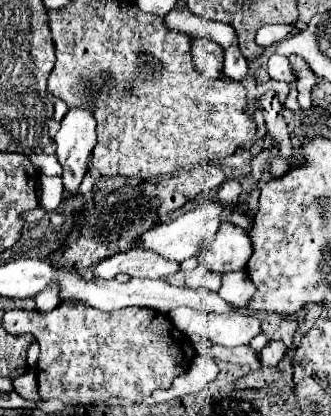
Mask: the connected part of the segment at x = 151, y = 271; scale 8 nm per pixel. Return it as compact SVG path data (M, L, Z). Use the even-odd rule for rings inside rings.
M133 248L103 260L101 264L93 266L93 270L99 278L115 278L119 272L125 272L131 278L163 278L175 274L179 270L179 262L163 258L153 250L137 248L135 252Z

